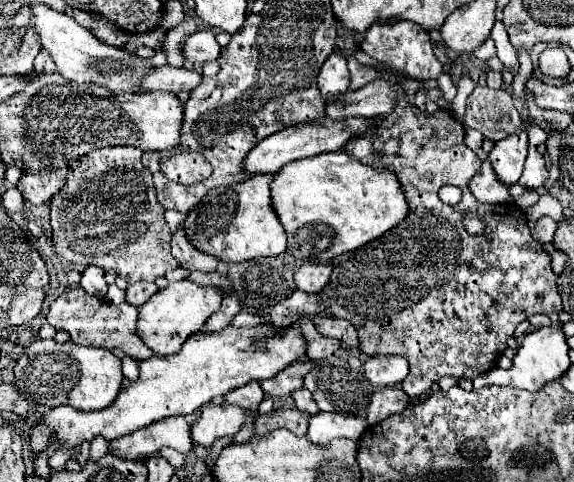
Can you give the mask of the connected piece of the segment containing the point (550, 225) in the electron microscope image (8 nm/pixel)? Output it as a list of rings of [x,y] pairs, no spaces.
[[[542,217],[530,233],[532,233],[532,237],[534,237],[536,241],[540,241],[540,243],[544,245],[544,243],[550,243],[550,241],[552,241],[556,227],[558,227],[558,223],[556,223],[554,219],[550,219],[550,217]]]

